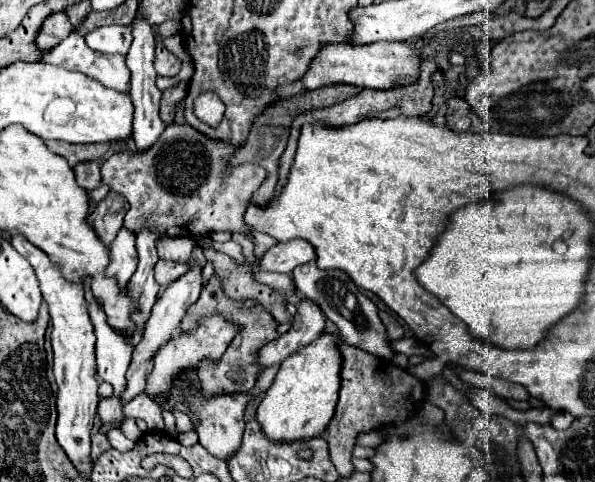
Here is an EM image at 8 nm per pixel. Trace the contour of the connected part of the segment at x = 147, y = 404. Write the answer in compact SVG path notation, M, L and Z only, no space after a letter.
M138 394L132 402L124 406L124 420L126 418L142 418L148 424L148 432L164 432L164 420L160 406L146 394Z

